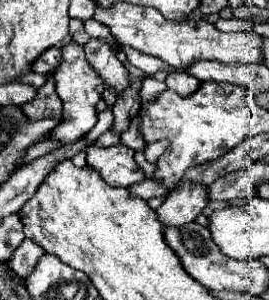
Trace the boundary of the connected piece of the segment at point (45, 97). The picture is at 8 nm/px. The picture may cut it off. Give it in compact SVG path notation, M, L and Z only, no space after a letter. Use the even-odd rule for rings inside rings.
M47 75L47 83L43 87L39 87L35 99L25 103L21 109L23 109L25 117L31 121L39 121L45 117L61 121L61 99L57 99L53 75Z

